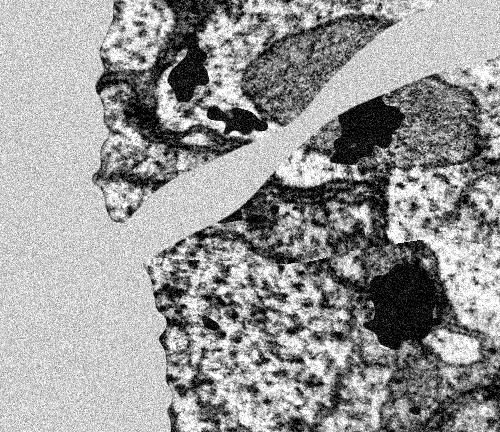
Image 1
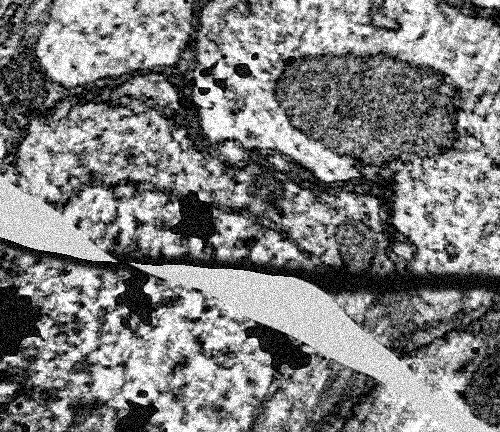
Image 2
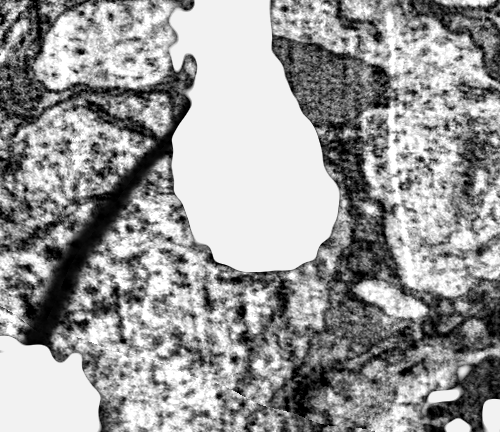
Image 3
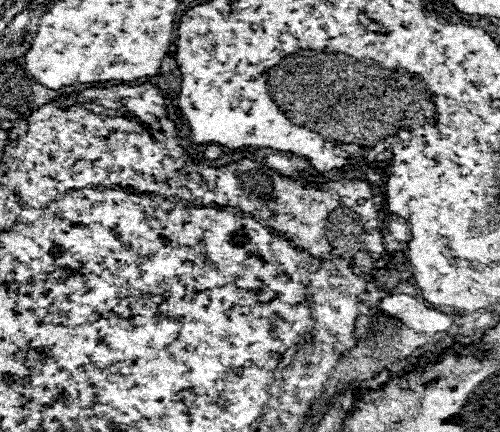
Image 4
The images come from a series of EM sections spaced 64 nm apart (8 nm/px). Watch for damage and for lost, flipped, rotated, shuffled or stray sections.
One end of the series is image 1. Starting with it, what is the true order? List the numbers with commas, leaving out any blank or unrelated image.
1, 2, 4, 3

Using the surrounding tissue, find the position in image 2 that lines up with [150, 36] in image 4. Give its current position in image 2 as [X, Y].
[163, 24]

